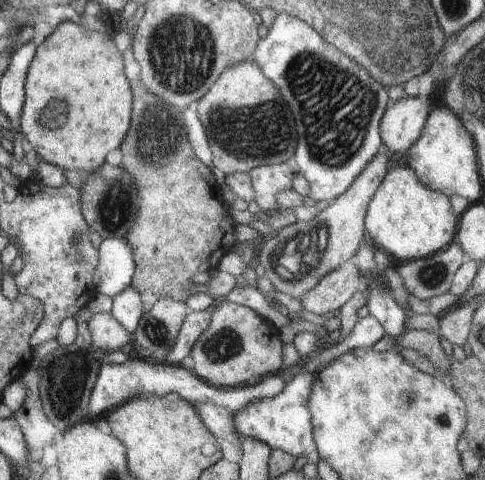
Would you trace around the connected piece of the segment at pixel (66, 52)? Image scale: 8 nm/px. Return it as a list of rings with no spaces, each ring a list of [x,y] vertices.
[[[63,21],[39,46],[26,73],[21,131],[33,151],[44,162],[63,170],[95,172],[101,168],[109,151],[117,149],[129,130],[131,87],[123,73],[123,57],[109,35],[91,31],[71,21]]]

